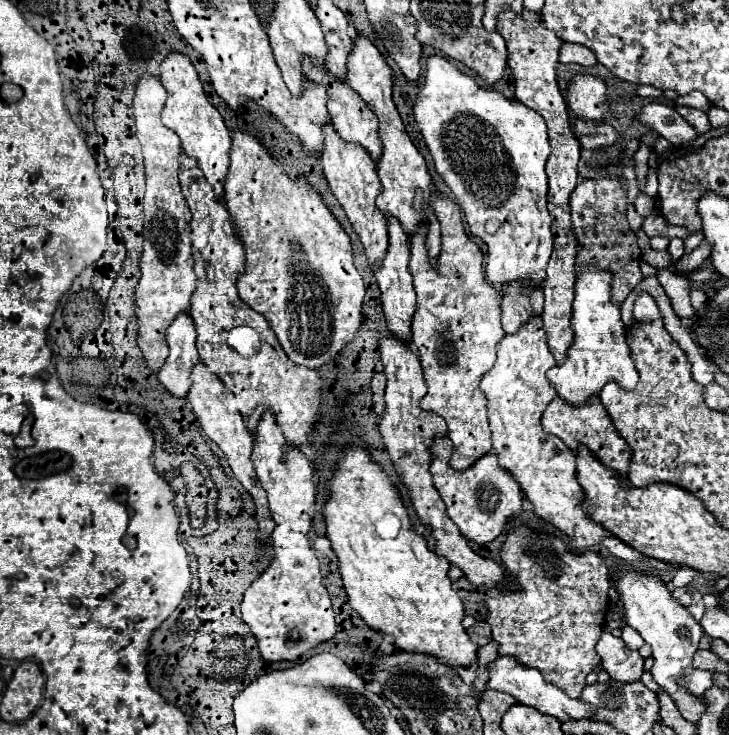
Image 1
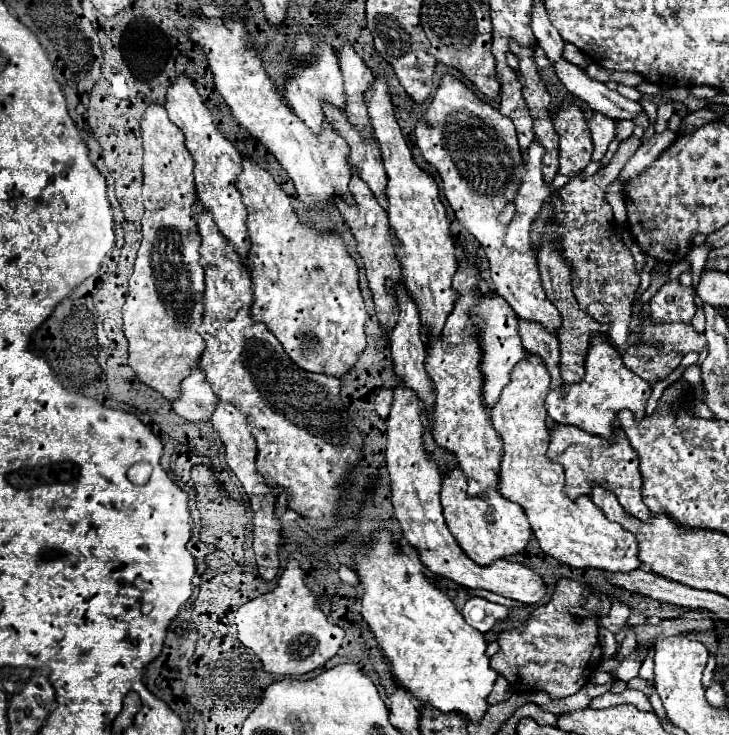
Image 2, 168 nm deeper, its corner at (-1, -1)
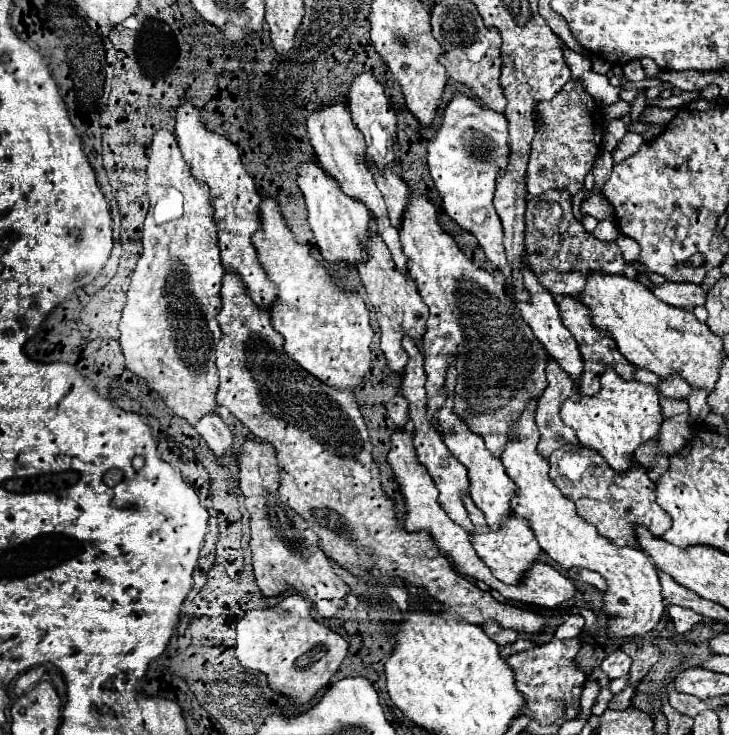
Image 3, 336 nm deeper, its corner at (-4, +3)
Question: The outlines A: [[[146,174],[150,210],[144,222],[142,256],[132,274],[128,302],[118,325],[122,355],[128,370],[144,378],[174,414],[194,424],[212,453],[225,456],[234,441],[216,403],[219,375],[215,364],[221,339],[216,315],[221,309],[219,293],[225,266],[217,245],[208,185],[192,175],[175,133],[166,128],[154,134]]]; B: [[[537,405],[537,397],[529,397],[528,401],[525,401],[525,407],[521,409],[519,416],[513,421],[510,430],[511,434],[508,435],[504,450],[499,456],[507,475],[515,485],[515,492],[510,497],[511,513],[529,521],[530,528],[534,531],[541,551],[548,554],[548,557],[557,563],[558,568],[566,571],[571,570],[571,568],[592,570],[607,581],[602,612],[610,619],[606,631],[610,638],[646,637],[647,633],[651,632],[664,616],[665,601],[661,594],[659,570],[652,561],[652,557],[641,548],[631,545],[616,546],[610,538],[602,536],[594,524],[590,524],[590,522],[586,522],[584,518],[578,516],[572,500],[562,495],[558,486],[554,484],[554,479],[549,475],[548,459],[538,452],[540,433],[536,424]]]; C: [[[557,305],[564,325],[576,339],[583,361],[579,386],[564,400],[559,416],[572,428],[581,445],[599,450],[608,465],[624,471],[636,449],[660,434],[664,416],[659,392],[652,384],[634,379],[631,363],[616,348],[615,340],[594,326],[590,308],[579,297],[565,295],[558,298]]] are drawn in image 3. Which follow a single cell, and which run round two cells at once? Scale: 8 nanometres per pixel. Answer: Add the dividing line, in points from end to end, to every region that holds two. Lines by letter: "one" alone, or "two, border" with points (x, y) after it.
A: two, border (219, 412), (213, 410), (206, 412), (195, 424)
B: one
C: two, border (633, 379), (624, 378), (608, 366), (600, 376), (599, 387), (592, 394), (576, 391)

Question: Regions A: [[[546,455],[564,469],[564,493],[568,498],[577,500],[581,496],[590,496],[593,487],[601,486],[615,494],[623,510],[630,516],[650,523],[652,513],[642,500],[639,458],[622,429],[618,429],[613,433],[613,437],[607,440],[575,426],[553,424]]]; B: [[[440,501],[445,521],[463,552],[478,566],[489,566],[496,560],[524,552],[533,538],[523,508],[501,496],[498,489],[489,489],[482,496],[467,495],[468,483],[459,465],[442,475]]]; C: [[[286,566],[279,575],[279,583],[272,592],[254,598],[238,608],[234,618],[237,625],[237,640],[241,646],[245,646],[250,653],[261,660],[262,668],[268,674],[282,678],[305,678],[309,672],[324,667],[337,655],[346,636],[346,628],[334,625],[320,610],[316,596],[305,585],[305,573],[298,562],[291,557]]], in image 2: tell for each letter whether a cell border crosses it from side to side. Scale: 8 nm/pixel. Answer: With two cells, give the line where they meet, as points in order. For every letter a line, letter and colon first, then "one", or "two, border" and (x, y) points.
A: one
B: one
C: one

